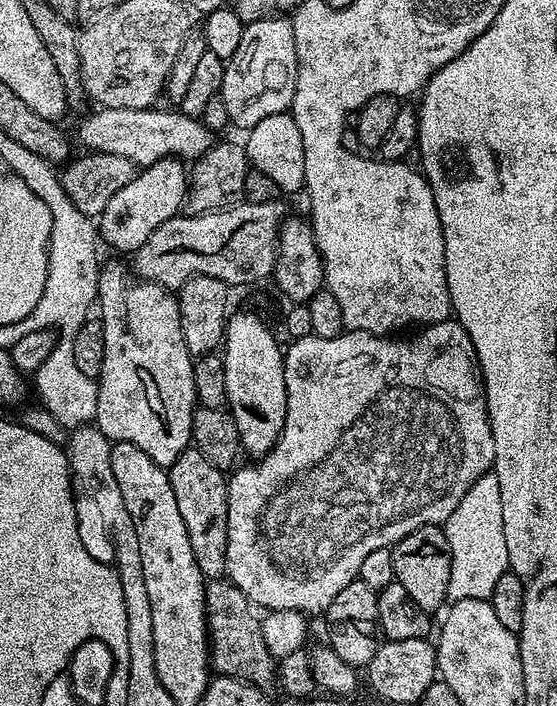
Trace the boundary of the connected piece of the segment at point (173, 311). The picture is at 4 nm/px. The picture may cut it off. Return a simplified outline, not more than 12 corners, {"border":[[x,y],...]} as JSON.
{"border":[[100,269],[95,427],[164,469],[192,444],[180,301]]}

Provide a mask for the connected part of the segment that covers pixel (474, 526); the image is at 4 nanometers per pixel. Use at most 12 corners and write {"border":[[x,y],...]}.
{"border":[[495,471],[443,525],[448,600],[486,600],[509,571]]}

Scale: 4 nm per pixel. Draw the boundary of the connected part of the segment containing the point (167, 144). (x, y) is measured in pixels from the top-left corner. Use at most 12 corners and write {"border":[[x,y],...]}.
{"border":[[97,107],[80,124],[88,152],[138,166],[195,161],[214,143],[179,110]]}

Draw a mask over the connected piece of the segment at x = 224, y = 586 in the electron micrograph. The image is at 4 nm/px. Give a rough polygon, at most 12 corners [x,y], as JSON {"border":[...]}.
{"border":[[208,580],[211,667],[265,690],[278,660],[252,601]]}

